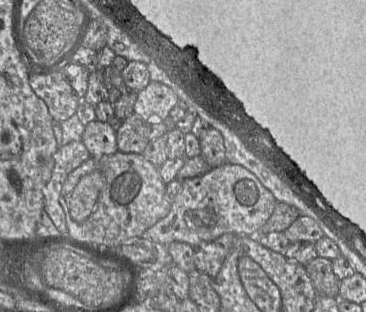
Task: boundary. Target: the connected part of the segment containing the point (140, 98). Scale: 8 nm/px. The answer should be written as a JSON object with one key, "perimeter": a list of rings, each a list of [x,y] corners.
{"perimeter":[[[151,81],[138,92],[134,113],[144,121],[165,121],[179,98],[174,91],[160,82]]]}

